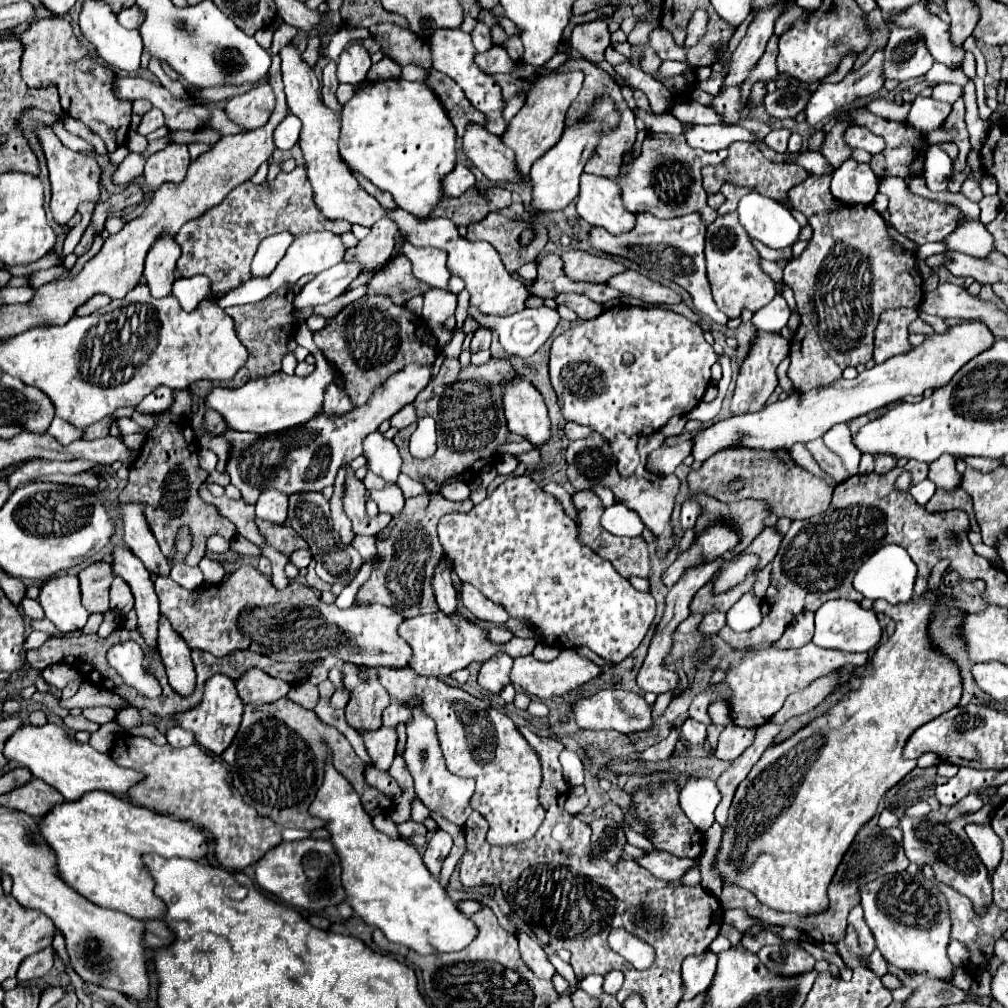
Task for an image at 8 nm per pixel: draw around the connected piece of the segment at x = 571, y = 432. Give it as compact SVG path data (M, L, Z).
M566 422L564 432L566 432L568 440L580 440L580 438L588 438L594 430L590 426L578 426L574 422Z

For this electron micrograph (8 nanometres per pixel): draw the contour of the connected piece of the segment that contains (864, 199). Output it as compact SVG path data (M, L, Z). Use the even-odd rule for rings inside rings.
M846 160L840 168L834 170L830 190L840 202L870 204L878 194L878 184L880 178L872 172L868 164Z

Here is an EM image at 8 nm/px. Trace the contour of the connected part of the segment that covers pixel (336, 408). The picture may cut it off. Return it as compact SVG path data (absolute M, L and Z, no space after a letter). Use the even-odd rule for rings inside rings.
M330 384L324 392L324 410L328 414L342 414L342 412L350 412L354 406L350 402L350 398L346 396L344 390L340 390L336 384Z

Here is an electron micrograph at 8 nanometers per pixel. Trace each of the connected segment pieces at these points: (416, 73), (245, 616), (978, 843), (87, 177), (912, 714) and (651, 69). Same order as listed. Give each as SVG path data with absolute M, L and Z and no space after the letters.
M414 64L402 66L402 78L406 78L406 80L424 80L424 70L422 70L422 66L414 66Z
M240 566L220 584L200 586L194 590L182 588L170 576L156 576L154 588L160 600L160 612L172 622L172 628L180 632L180 636L192 650L206 650L214 656L224 656L232 650L252 650L276 662L314 662L326 656L336 656L342 662L374 668L408 668L412 662L412 648L408 648L408 644L404 644L404 640L398 636L398 626L404 618L392 608L382 604L370 604L340 610L334 604L324 604L318 594L306 584L290 582L284 590L278 590L252 566Z
M966 824L966 834L970 842L974 844L980 860L986 864L988 872L992 874L992 868L996 868L996 862L1002 858L1002 840L998 834L990 828L990 824Z
M36 122L34 126L36 136L40 140L42 152L46 156L48 162L48 172L50 172L50 184L52 184L52 202L50 202L50 210L52 216L58 224L66 224L74 214L78 204L82 202L98 202L100 200L100 166L96 164L96 160L88 154L80 154L80 152L72 152L66 146L62 146L62 142L58 140L58 136L52 132L50 126Z
M940 560L934 566L928 584L930 590L924 598L898 606L886 600L874 602L874 610L896 620L896 636L878 646L872 672L862 678L856 690L848 692L846 700L840 700L824 716L816 718L788 740L770 746L738 786L722 834L722 850L716 852L714 860L714 868L726 886L734 884L750 890L762 904L778 912L818 914L828 908L826 890L842 856L858 830L874 818L884 794L914 768L914 760L902 760L904 740L908 740L916 728L942 716L960 702L962 682L958 668L932 650L926 632L932 606L936 604L938 584L946 570L948 560Z
M646 50L644 56L642 56L642 60L640 60L640 66L642 66L644 72L654 74L654 72L658 70L658 66L660 66L660 58L658 58L658 56L652 56L652 52Z

